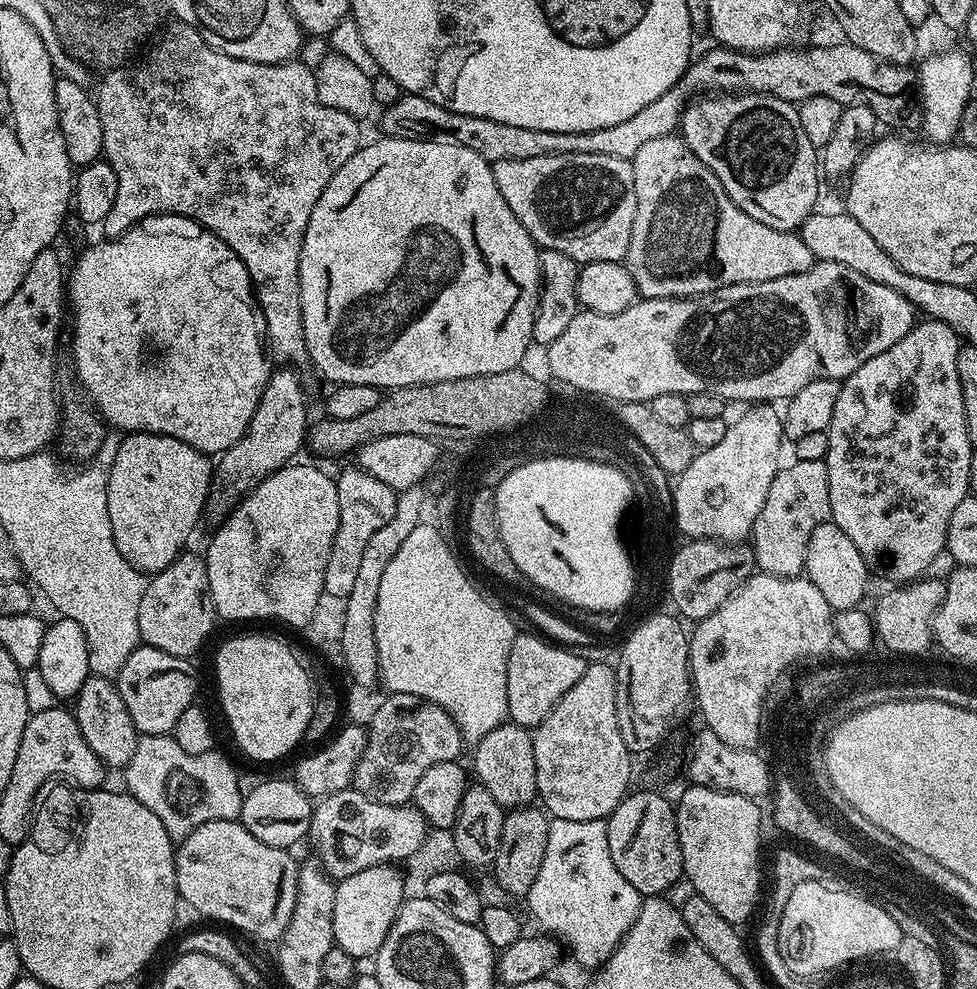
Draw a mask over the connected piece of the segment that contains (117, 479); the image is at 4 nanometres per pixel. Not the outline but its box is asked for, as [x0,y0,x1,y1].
[106,432,214,572]

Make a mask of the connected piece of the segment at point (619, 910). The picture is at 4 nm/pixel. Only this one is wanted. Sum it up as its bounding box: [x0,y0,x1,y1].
[526,819,641,970]

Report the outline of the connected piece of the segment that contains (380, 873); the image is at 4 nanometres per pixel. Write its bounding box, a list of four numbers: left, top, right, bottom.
[332,863,406,958]

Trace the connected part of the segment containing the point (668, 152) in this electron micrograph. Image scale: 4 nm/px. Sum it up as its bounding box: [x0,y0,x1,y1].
[626,135,814,300]

